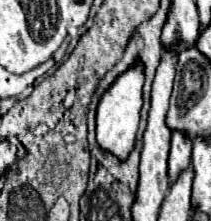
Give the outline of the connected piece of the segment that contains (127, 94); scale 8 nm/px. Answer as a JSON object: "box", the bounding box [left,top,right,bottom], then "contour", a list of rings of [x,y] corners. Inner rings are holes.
{"box":[97,60,143,162],"contour":[[[135,60],[135,64],[119,74],[115,82],[107,88],[107,92],[101,96],[97,104],[97,144],[101,150],[113,154],[119,162],[127,160],[131,150],[135,148],[135,138],[137,138],[137,128],[139,128],[139,118],[141,118],[141,108],[143,108],[143,62]]]}

